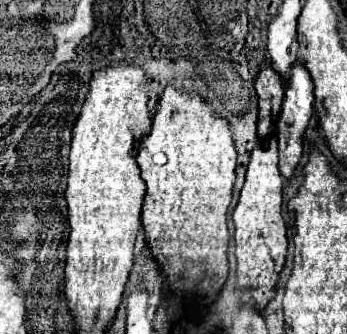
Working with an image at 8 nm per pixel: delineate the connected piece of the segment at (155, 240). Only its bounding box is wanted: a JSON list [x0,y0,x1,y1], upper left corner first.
[137,86,237,304]

